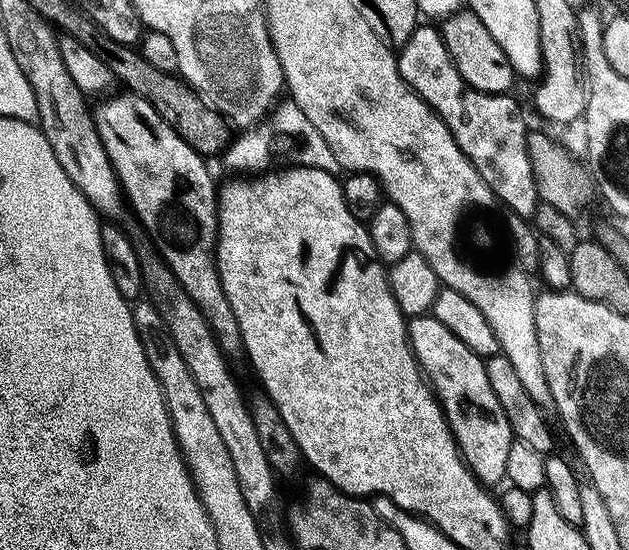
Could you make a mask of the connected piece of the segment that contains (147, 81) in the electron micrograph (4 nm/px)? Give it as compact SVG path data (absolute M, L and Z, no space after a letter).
M88 18L82 20L82 30L79 31L81 42L111 70L120 85L125 84L132 95L151 102L156 112L201 156L220 157L227 152L233 142L229 122L213 108L206 106L201 96L188 83L178 75L155 69L137 48L115 42L92 20Z

